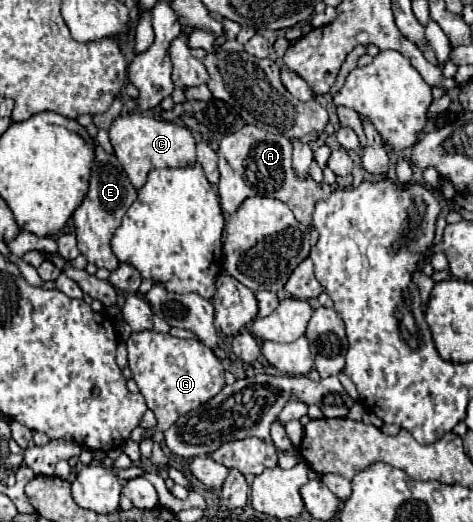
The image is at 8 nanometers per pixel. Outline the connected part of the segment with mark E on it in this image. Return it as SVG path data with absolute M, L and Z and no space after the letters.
M95 145L95 159L93 159L93 169L91 169L91 179L89 179L89 191L83 203L73 213L77 245L89 263L95 263L97 267L105 267L109 271L113 271L119 265L117 257L111 251L111 237L115 229L121 225L123 215L127 213L129 205L135 199L137 199L137 191L131 185L123 167L119 165L117 157L107 153L101 145Z

